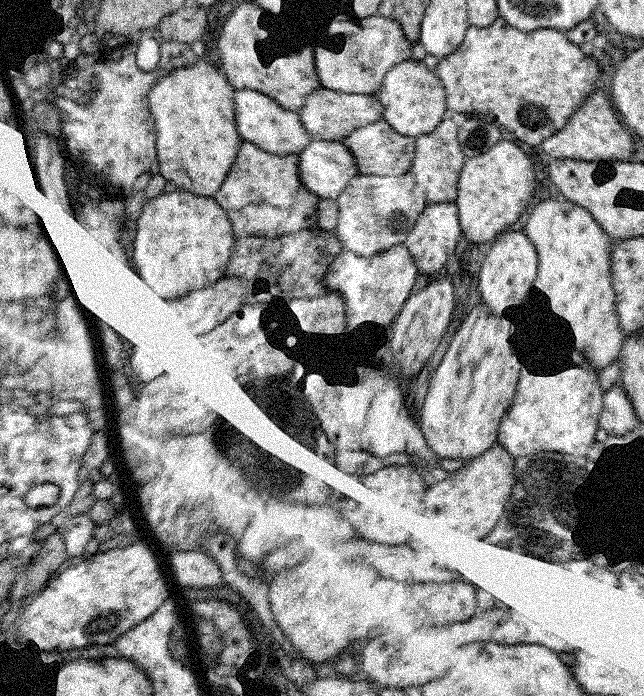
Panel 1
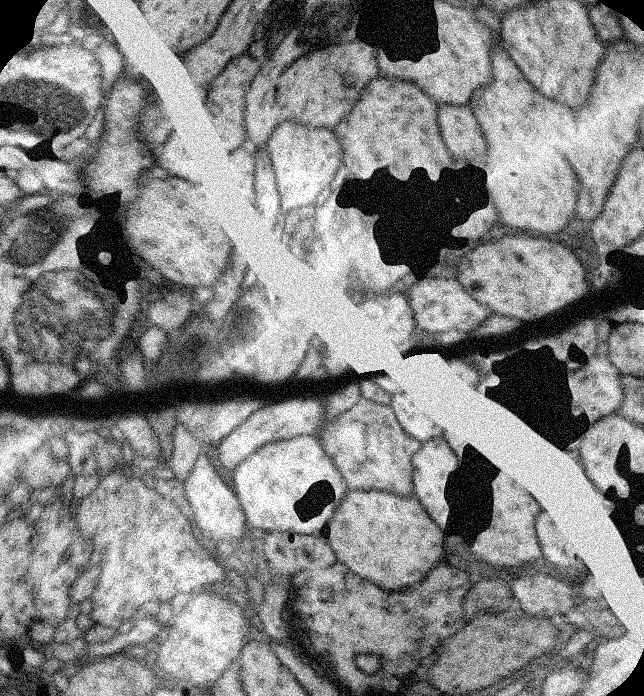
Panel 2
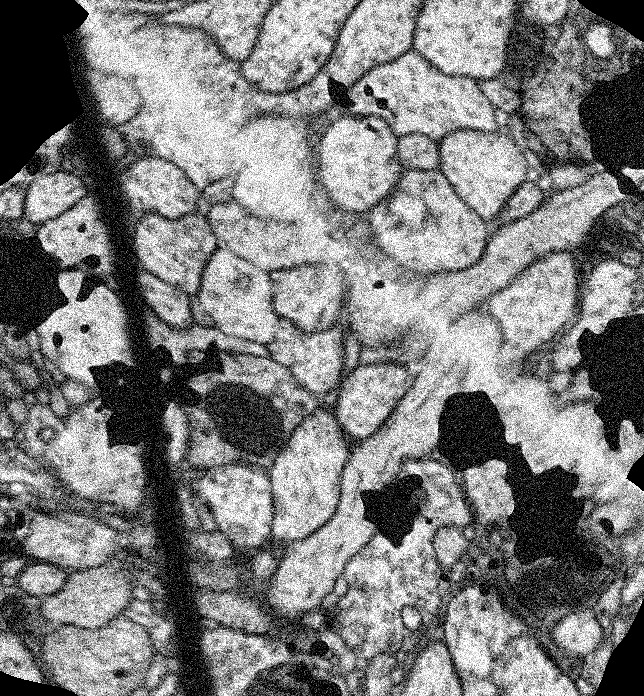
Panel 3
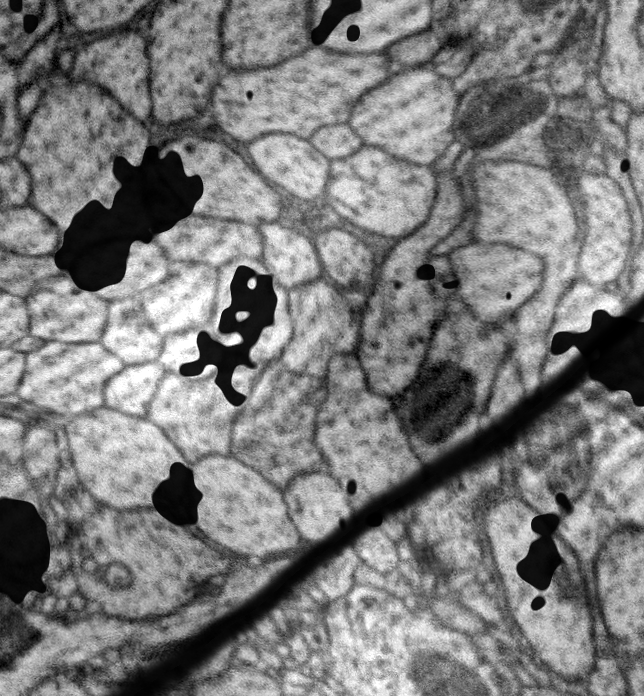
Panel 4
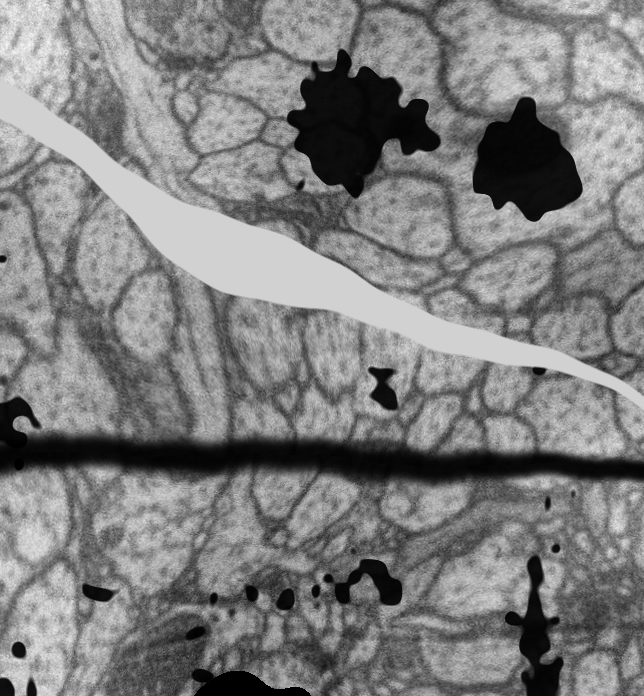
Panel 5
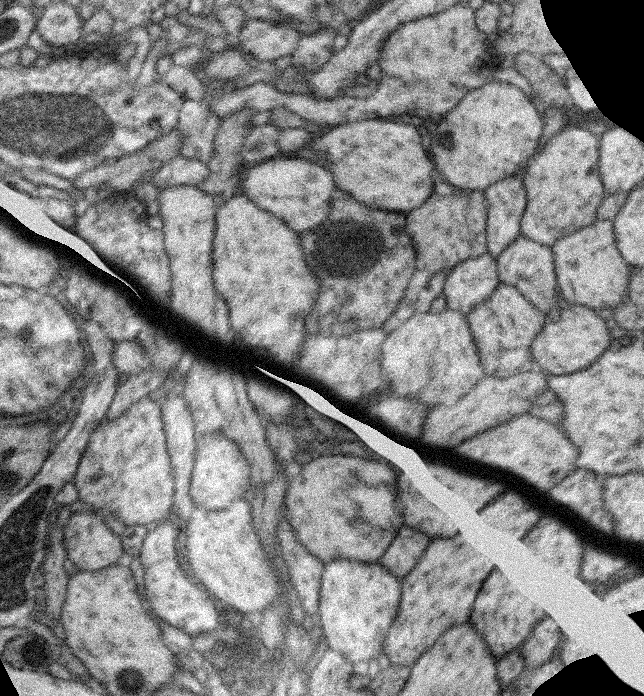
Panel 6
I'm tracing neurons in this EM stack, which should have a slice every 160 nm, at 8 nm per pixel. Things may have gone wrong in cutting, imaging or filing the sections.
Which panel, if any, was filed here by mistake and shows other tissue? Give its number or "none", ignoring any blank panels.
none

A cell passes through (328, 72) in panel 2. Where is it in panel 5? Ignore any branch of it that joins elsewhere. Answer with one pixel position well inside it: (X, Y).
(106, 252)

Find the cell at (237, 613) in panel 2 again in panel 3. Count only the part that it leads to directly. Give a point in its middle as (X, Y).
(93, 595)

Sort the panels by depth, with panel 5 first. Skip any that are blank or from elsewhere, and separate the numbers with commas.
5, 3, 6, 4, 1, 2

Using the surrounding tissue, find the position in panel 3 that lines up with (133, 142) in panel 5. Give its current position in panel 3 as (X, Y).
(573, 243)

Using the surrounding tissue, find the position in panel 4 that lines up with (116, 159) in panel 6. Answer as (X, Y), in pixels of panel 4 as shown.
(411, 605)

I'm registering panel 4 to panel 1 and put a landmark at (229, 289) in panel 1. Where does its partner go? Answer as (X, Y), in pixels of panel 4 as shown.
(291, 463)

